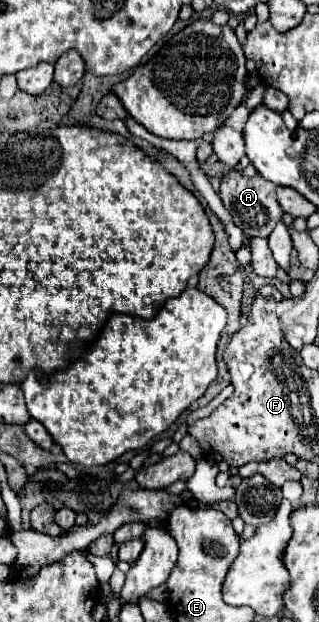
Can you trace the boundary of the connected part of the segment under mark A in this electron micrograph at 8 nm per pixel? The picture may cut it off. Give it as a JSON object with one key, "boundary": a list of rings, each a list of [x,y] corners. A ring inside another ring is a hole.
{"boundary":[[[229,171],[221,177],[219,195],[221,195],[223,205],[231,213],[233,223],[239,229],[243,229],[243,233],[247,237],[267,237],[273,231],[273,227],[277,225],[277,221],[281,221],[281,217],[283,217],[283,209],[275,201],[275,189],[277,189],[277,185],[263,179],[261,175],[243,177],[237,171]]]}

